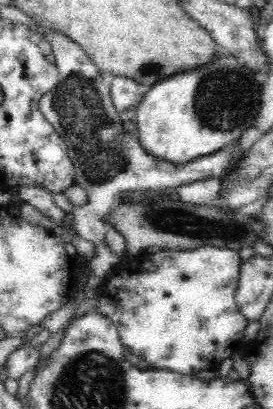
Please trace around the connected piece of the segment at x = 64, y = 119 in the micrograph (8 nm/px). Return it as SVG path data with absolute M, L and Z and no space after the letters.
M47 30L40 33L50 44L55 55L59 79L56 85L43 95L38 108L67 144L70 160L75 163L75 184L85 189L88 203L73 206L63 193L53 194L54 203L64 212L74 214L73 225L77 235L86 242L94 244L96 253L90 261L91 271L102 283L113 274L113 267L122 258L117 256L105 243L106 221L115 194L124 191L146 189L165 189L168 186L184 186L192 181L223 177L236 165L240 154L226 154L218 151L210 156L199 157L186 165L172 165L166 160L155 159L141 147L137 133L128 134L124 122L120 120L112 96L107 76L88 57L81 47L57 31Z

